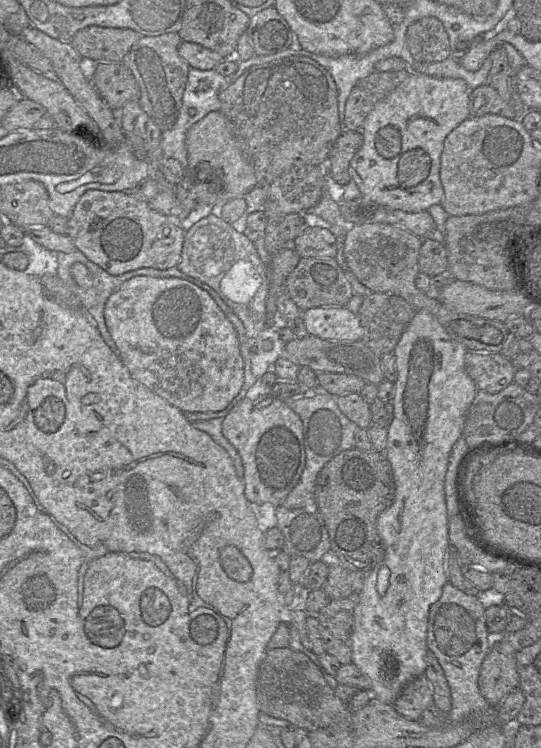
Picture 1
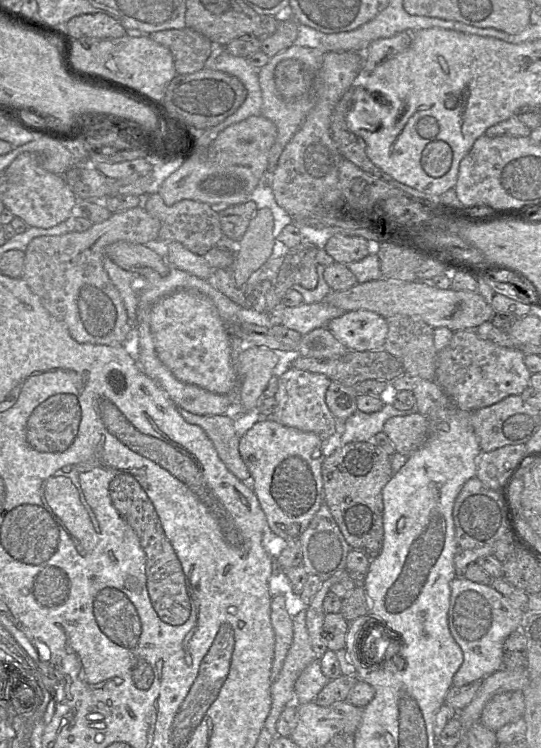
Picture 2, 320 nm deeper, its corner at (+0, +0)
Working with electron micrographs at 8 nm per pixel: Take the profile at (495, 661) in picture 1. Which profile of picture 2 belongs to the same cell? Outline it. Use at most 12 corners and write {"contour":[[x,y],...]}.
{"contour":[[522,691],[493,696],[480,722],[496,732],[523,717]]}

